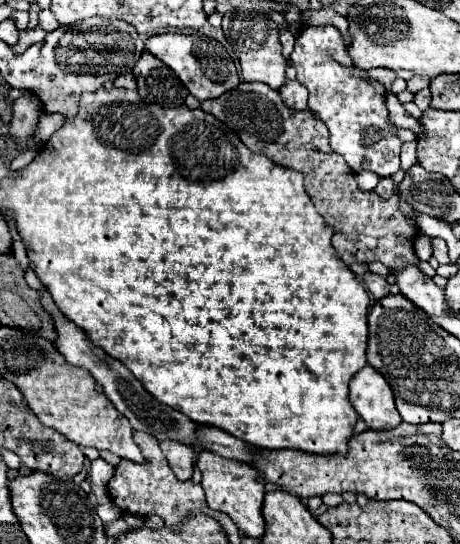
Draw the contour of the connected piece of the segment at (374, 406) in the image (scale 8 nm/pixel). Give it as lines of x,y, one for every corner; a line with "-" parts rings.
372,366
362,368
350,382
350,402
370,430
392,430
402,424
388,382

